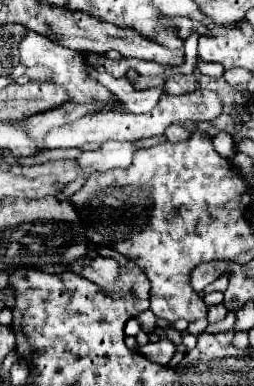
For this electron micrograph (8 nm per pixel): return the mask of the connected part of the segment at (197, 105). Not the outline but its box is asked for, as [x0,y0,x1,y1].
[45,88,223,148]

